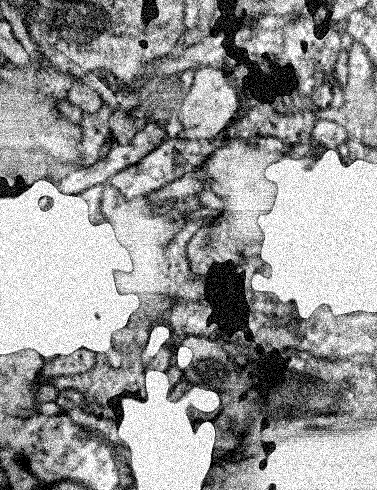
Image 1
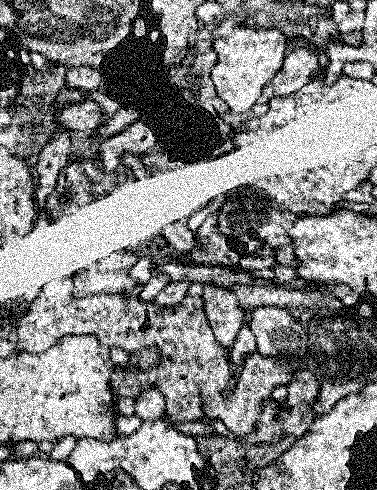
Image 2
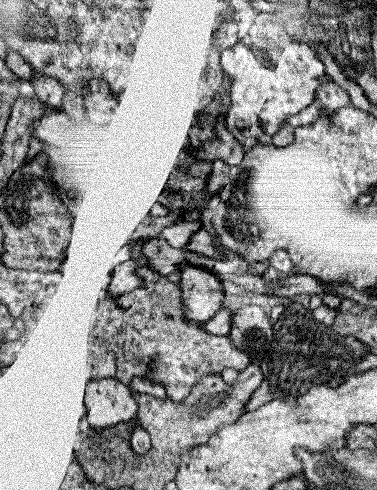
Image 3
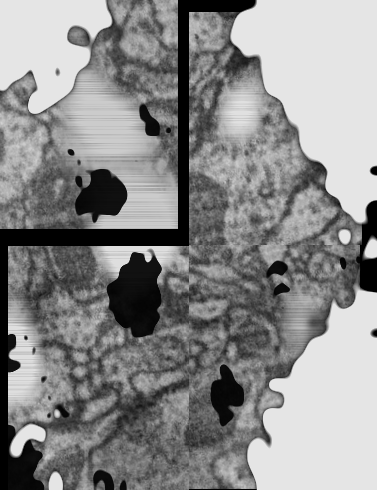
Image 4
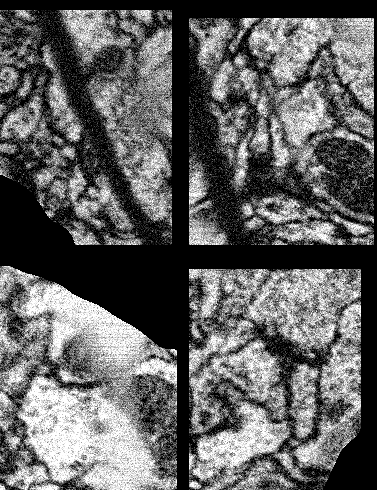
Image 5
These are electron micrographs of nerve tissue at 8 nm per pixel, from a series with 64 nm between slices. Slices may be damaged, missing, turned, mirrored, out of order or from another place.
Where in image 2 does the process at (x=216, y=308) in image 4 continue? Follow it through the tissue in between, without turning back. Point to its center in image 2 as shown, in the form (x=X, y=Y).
(x=246, y=343)

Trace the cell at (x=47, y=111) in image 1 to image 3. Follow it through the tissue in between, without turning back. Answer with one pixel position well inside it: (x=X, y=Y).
(x=55, y=128)

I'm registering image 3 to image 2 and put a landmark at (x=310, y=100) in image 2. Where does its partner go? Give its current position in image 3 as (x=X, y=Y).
(x=342, y=144)

